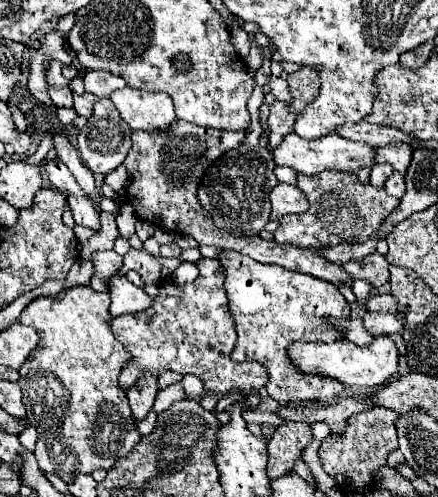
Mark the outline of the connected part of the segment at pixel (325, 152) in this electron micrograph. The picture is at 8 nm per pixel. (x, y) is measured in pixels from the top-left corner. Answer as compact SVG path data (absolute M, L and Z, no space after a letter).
M288 133L282 143L270 151L272 159L276 165L286 165L292 167L296 173L304 173L304 175L316 175L320 171L350 171L356 173L360 167L368 165L372 167L372 153L374 147L370 145L360 145L356 141L344 141L342 137L338 137L336 133L324 135L320 139L302 139L296 133Z

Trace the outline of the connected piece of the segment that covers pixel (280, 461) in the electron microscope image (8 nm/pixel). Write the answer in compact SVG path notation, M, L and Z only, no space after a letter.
M286 423L276 427L272 439L268 441L268 477L276 479L290 473L294 461L300 459L302 449L312 441L310 425L306 423Z

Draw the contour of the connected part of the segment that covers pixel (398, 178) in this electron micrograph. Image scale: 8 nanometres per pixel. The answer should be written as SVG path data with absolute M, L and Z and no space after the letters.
M392 171L392 175L386 179L386 185L384 185L384 189L392 195L392 197L402 197L404 195L404 189L406 189L406 185L404 185L404 177L398 173L398 171Z

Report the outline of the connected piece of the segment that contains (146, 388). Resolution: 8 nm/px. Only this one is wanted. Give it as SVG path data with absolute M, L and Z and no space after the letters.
M144 373L136 385L132 385L132 389L126 391L134 419L142 421L146 417L146 413L150 411L150 407L154 405L154 399L158 395L160 387L158 387L158 377L152 373Z

